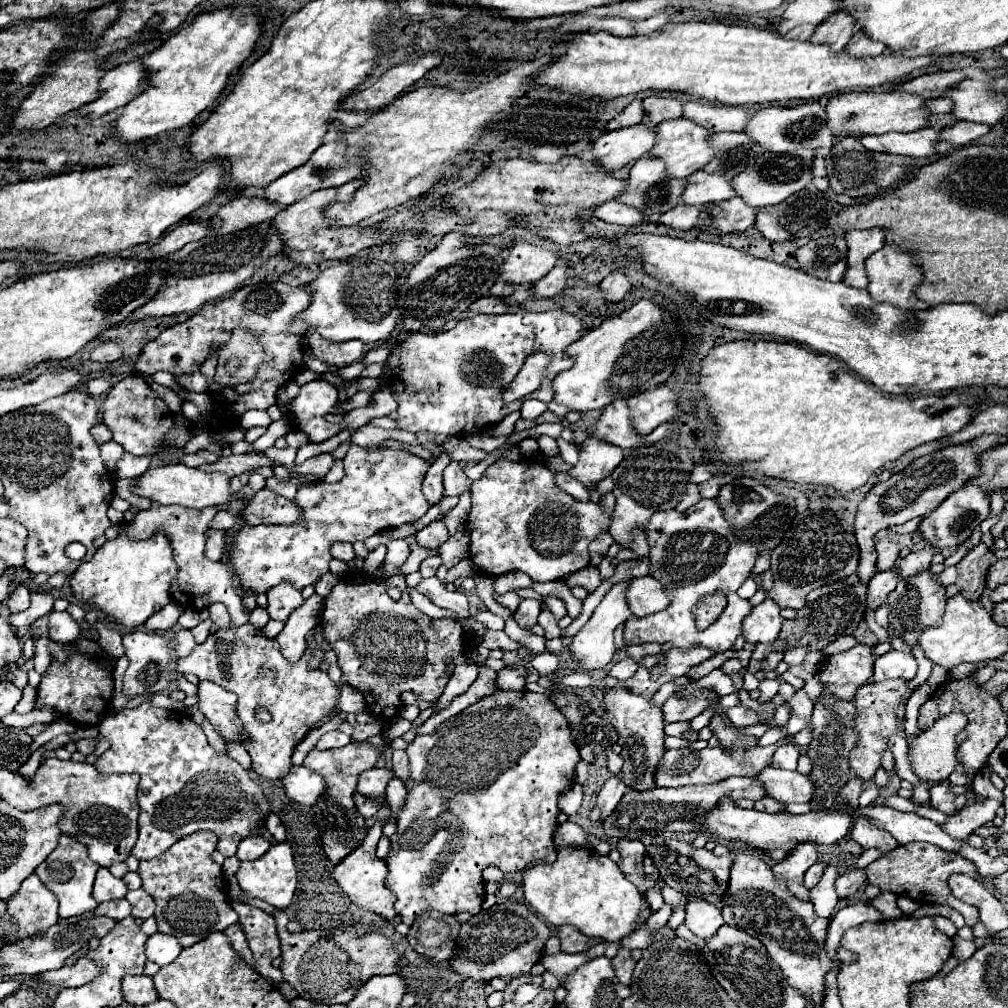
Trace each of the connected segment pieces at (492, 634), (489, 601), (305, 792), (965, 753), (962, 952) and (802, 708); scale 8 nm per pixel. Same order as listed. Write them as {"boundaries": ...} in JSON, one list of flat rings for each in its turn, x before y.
{"boundaries":[[[487,630,485,633,485,637,482,637,481,646,493,650,493,649,501,649,501,650,517,650,520,645,515,641,512,641,504,631,492,631]],[[475,574,473,579,475,581,478,596,482,599,485,606,492,613,501,616,505,621,507,620,507,618,513,616,513,613,508,608,495,601,493,597,494,580,492,579,492,577,482,574]],[[305,766,291,768,291,774,283,778,283,786,285,786,287,796,293,802,305,804,305,806,313,806,327,790,325,778]],[[967,676,961,680,949,680,949,682,945,682,945,690,947,692,939,692,937,696,929,698,921,706,919,728,931,726,931,722,935,722,935,718,949,714,949,712,965,714,969,724,963,730,963,734,959,734,959,762,965,766,965,770,975,774,975,772,979,772,979,768,985,766,987,754,991,754,991,750,995,750,999,738,1003,738,1003,734,1007,734,1007,718,1001,710,997,696,989,694,981,684,975,684,973,676]],[[957,934,953,936,953,956,957,956,959,960,967,960,967,958,971,958,971,956,975,954,975,950,977,950,975,942,971,942,971,940,963,940,963,938,959,938]],[[797,690,797,694,789,702,785,702,785,704,789,706,791,712,795,712,797,716,801,716,801,718,805,718,809,722,811,712,813,712,813,702,809,700,809,696,807,696,805,690]]]}

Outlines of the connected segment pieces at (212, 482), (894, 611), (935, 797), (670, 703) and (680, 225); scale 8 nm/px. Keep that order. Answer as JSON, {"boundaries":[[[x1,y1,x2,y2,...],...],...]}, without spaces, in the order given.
{"boundaries":[[[165,464,165,466,149,468,131,490,137,496,155,500,159,504,179,504,179,506,195,508,195,510,201,510,207,506,223,506,235,498,227,474,203,472,199,468,189,468,185,464]],[[929,570,921,572,921,574,915,574,911,578,903,578,897,588,889,594,889,606,891,606,891,614,889,614,889,622,897,628,897,632,903,636,903,642,907,646,911,646,917,662,919,662,919,670,917,670,917,676,911,680,911,686,919,686,923,684,929,674,931,674,931,668,933,668,933,662,923,654,923,650,919,648,919,634,929,628,929,626,935,626,941,622,943,618,943,612,945,612,945,602,947,602,947,590,945,586,941,584,941,576,939,574,933,574]],[[945,780,945,782,937,782,931,786,931,806,945,812,947,816,955,814,955,798,957,794,951,790,953,786]],[[673,694,665,704,663,704,663,714,665,714,665,724,671,722,681,722,681,720,691,720,703,710,703,702,695,702,695,706,687,706,687,702,679,702,679,694]],[[679,204,673,210,661,214,659,218,661,224,671,226,675,230,689,230,695,228,695,206,687,206,687,204]]]}

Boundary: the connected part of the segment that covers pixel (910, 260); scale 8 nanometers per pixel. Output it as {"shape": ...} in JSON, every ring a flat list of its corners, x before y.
{"shape":[[887,244,865,260,865,270,869,276,867,290,875,302,897,304,907,310,925,310,927,308,927,306,921,306,921,300,915,296,915,288,923,282,923,270,915,262,915,256,909,250]]}

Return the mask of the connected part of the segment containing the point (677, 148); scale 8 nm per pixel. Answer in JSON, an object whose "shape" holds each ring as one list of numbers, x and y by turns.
{"shape":[[675,118,675,120,667,120,661,122,657,128,657,144,653,146,653,150,649,152,651,156,663,158,667,162,667,170,671,170,671,174,675,174,675,178,685,178,691,176,693,172,701,170,705,164,709,164,713,160,713,156,717,154,715,148,709,144,711,132,687,118]]}

